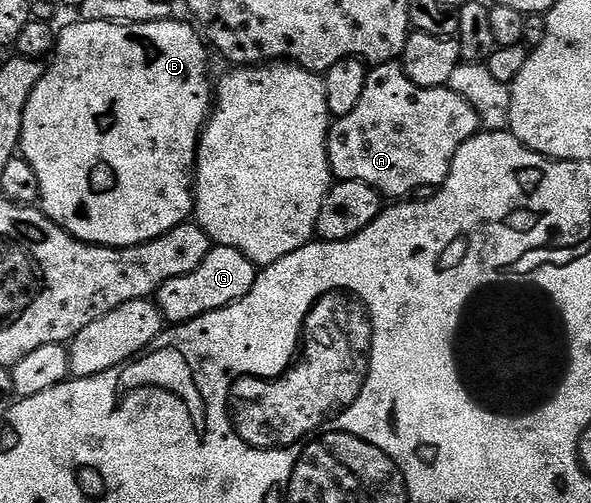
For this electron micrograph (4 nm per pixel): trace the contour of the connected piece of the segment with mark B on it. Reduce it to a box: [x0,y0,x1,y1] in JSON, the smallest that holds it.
[19,17,213,247]

